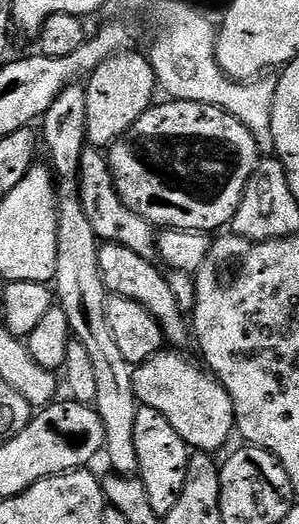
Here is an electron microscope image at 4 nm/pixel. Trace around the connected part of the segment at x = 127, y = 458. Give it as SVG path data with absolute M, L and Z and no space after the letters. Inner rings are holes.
M83 82L67 84L57 98L53 98L53 106L41 118L41 144L47 148L49 167L55 181L55 203L59 205L57 210L57 270L53 281L53 292L57 297L57 306L65 310L69 317L69 326L74 339L85 346L93 362L95 381L97 381L97 398L93 405L98 412L101 422L105 426L105 442L103 452L111 463L110 471L121 476L135 476L138 473L137 446L133 443L133 425L137 423L137 410L141 407L139 399L133 390L133 374L135 369L132 364L121 354L117 342L113 338L113 330L109 330L109 318L105 318L105 306L109 299L109 293L105 282L101 278L101 266L99 265L99 235L95 232L93 222L89 222L89 214L85 214L83 195L79 192L79 171L81 170L81 158L87 142L87 115L85 114L85 94L87 85Z

